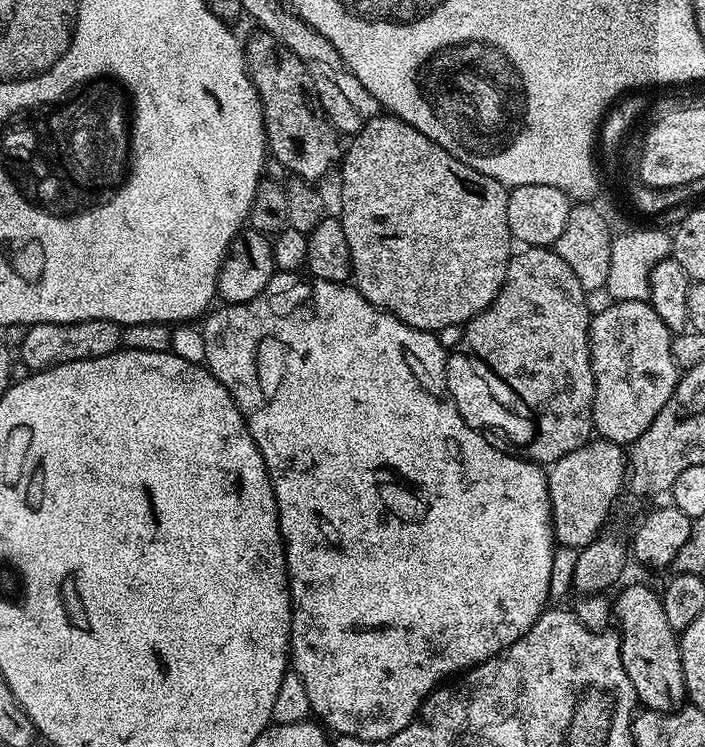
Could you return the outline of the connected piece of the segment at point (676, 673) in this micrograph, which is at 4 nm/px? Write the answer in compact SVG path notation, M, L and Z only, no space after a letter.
M632 584L614 596L614 616L620 620L618 635L626 678L634 682L636 699L649 712L677 712L685 707L686 693L678 633L666 622L666 610L659 591L644 584Z

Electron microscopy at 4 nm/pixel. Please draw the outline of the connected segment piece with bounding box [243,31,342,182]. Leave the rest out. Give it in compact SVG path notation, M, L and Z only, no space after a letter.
M257 31L243 45L248 77L262 102L264 133L271 159L277 160L295 179L320 182L328 171L337 167L342 156L338 133L324 115L316 97L314 82L300 59L281 48L268 32Z

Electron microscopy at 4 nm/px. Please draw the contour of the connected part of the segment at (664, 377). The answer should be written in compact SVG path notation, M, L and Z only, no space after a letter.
M615 301L591 317L588 325L590 358L594 370L594 406L592 426L597 437L621 446L630 446L658 418L658 410L670 402L678 379L678 369L672 353L674 333L654 314L651 304L642 301Z

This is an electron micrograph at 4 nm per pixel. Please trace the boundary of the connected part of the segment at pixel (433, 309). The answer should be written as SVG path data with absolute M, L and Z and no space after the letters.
M387 114L375 116L370 122L366 122L363 130L355 133L351 140L352 145L349 148L347 145L342 156L342 163L338 168L338 173L340 172L338 219L342 230L346 230L346 242L350 246L355 288L375 308L383 308L384 311L397 316L403 324L408 324L411 328L417 328L423 332L440 334L443 333L443 328L452 328L455 324L457 326L467 324L482 310L486 310L486 306L490 306L490 302L494 302L498 290L502 290L508 263L512 261L514 255L514 239L506 216L509 189L505 188L502 182L474 170L469 164L459 160L455 152L448 152L441 144L434 142L414 126L402 122L397 116Z

